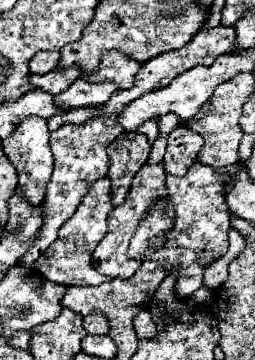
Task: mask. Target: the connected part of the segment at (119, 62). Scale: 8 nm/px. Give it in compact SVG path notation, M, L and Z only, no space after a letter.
M118 52L104 54L104 68L98 74L88 76L90 82L114 82L120 90L126 90L134 84L134 78L142 66L136 60L128 60L128 56L120 56Z

